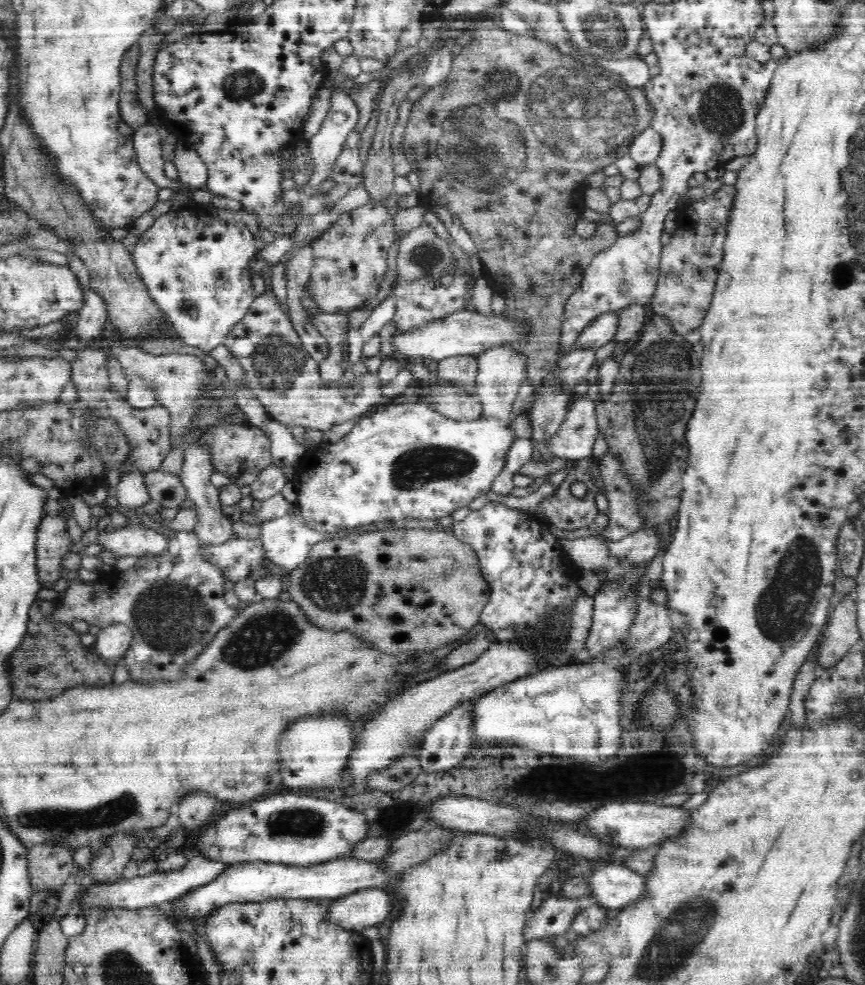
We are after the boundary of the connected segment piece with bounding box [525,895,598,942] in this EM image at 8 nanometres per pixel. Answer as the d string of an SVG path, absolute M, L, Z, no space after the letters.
M553 895L543 901L534 913L527 916L525 923L525 941L538 940L550 934L563 934L572 927L576 914L582 908L598 905L594 895L584 895L572 898Z

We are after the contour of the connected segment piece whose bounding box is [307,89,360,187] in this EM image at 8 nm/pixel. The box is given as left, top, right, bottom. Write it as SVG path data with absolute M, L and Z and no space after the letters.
M333 89L330 98L330 111L318 132L308 140L312 162L315 165L308 180L307 186L310 187L318 187L330 176L332 166L336 164L340 152L345 148L344 142L348 134L354 130L360 116L357 105L344 90L338 92Z

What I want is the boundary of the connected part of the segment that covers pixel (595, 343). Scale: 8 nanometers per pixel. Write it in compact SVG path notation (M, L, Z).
M606 312L606 315L598 316L597 320L594 320L580 333L571 347L563 350L562 358L570 352L578 351L578 348L593 348L593 350L596 350L596 348L608 344L608 341L613 340L616 334L619 316L620 313L618 312Z

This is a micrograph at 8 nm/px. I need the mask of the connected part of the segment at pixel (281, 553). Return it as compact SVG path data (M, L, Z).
M292 506L283 518L265 521L260 525L260 540L264 545L266 558L291 571L307 559L310 549L320 540L330 540L334 535L320 533L306 527L300 508Z

